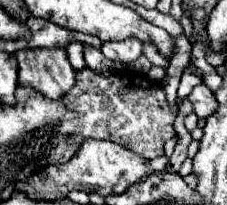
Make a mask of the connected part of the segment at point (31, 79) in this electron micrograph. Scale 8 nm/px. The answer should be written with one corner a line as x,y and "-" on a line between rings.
26,48
16,52
18,80
42,92
46,98
62,98
76,82
64,50

